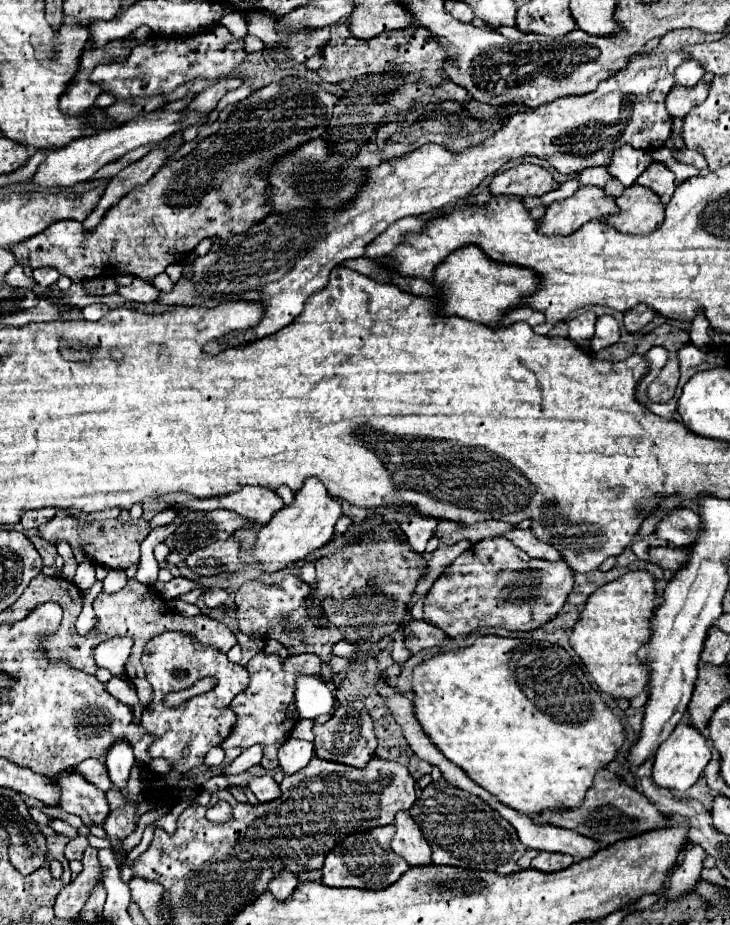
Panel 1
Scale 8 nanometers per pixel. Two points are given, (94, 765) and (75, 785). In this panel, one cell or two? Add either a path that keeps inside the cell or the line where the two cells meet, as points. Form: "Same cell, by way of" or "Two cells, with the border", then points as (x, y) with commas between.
Two cells, with the border (74, 770), (84, 780), (107, 793)

